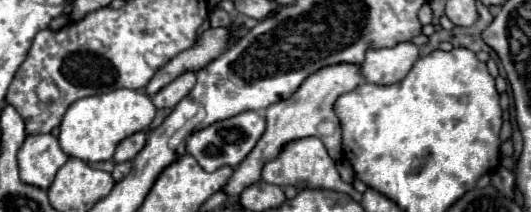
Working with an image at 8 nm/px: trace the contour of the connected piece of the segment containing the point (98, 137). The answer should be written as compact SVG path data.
M116 89L104 95L92 95L74 101L62 117L60 123L60 147L68 157L78 157L88 163L108 161L114 155L116 145L138 133L148 129L156 115L156 107L152 99L144 91L134 89Z

